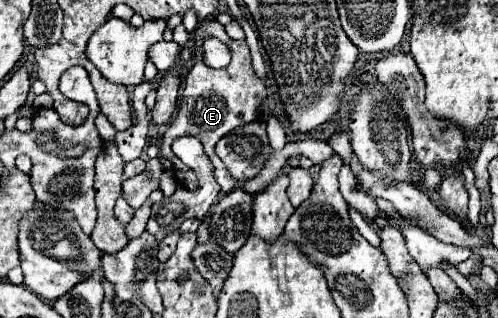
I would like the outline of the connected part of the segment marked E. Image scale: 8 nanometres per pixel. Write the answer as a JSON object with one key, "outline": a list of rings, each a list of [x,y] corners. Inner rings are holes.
{"outline":[[[205,20],[201,22],[201,26],[193,32],[193,40],[195,40],[195,50],[193,50],[193,68],[185,78],[185,90],[183,90],[183,100],[177,112],[177,118],[173,120],[173,140],[179,136],[195,136],[203,146],[207,156],[211,158],[213,166],[215,166],[215,174],[217,174],[217,182],[221,186],[221,192],[227,194],[231,190],[235,190],[239,186],[239,182],[227,172],[225,164],[219,162],[217,154],[215,154],[215,144],[229,134],[233,128],[239,128],[243,124],[249,124],[253,120],[259,118],[259,106],[263,102],[265,94],[265,84],[261,78],[257,78],[253,66],[251,66],[251,56],[249,56],[249,48],[243,40],[231,40],[223,28],[223,24],[215,22],[215,20]],[[207,36],[215,36],[221,42],[225,42],[231,48],[231,64],[227,68],[221,70],[213,70],[209,66],[205,66],[203,62],[203,38]]]}

